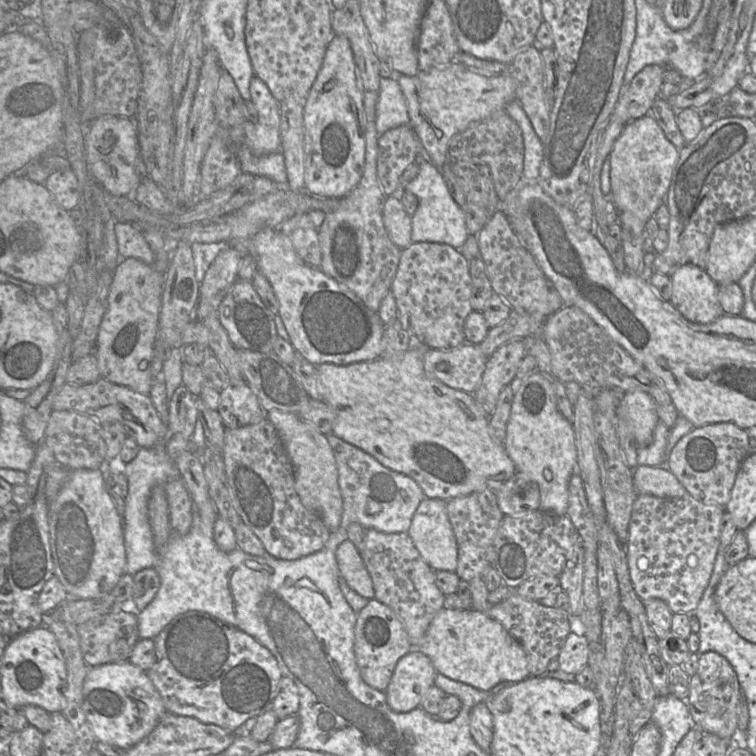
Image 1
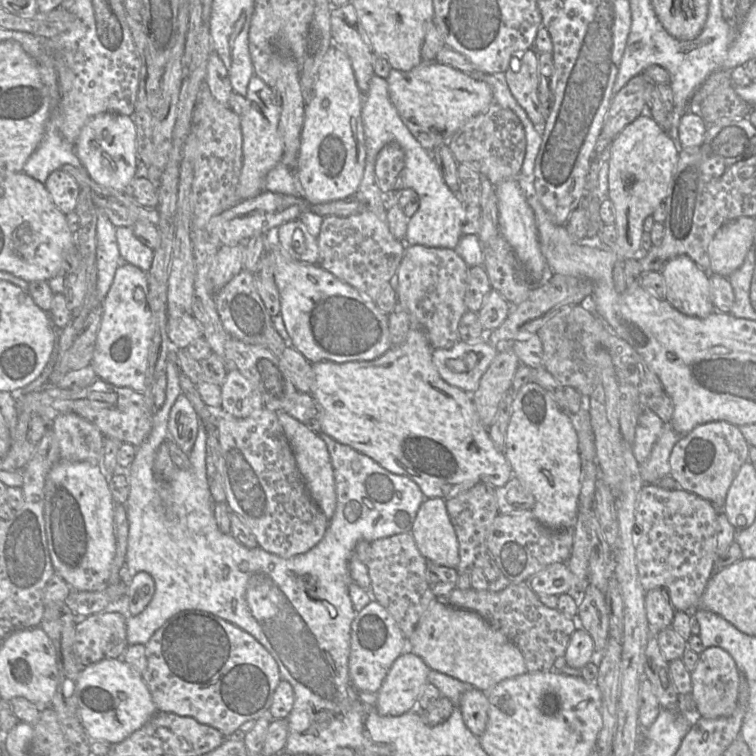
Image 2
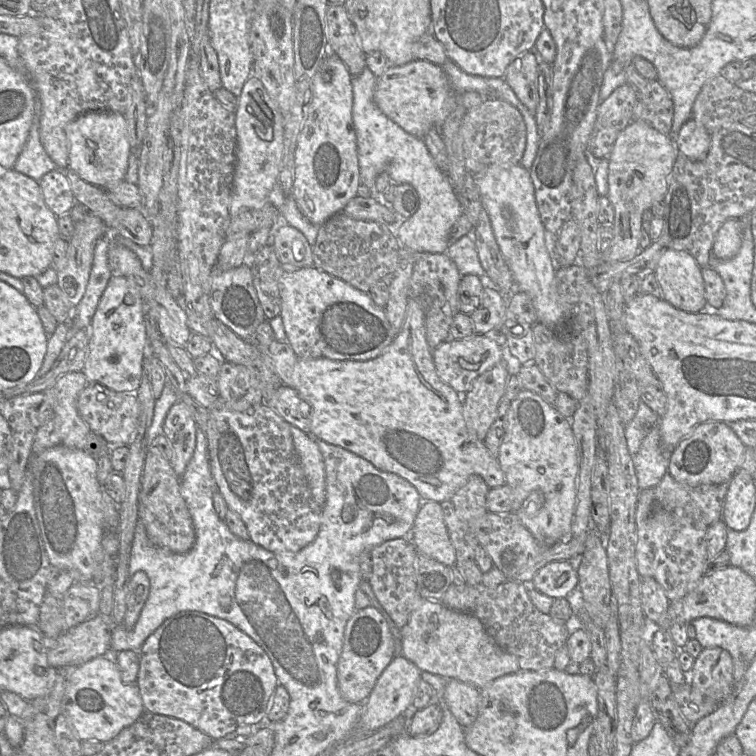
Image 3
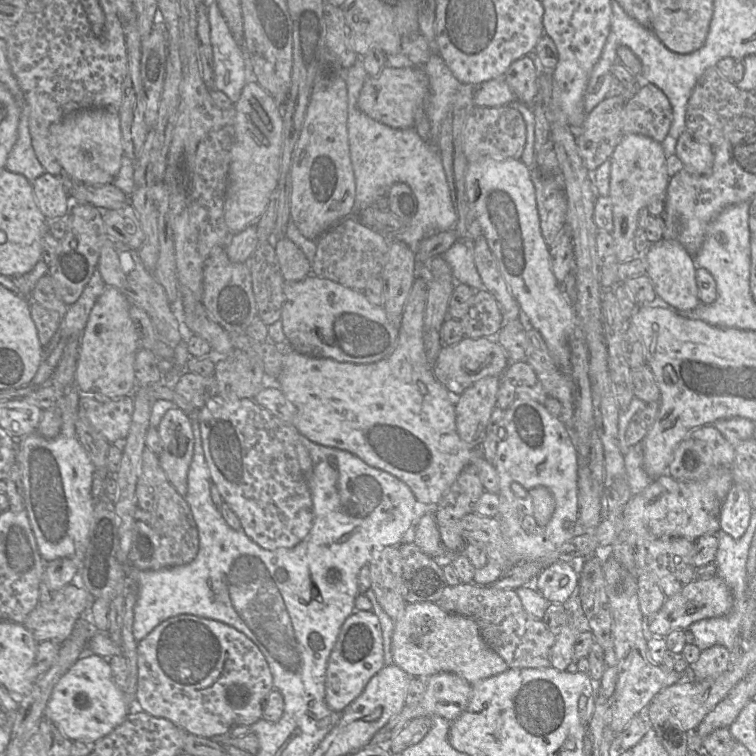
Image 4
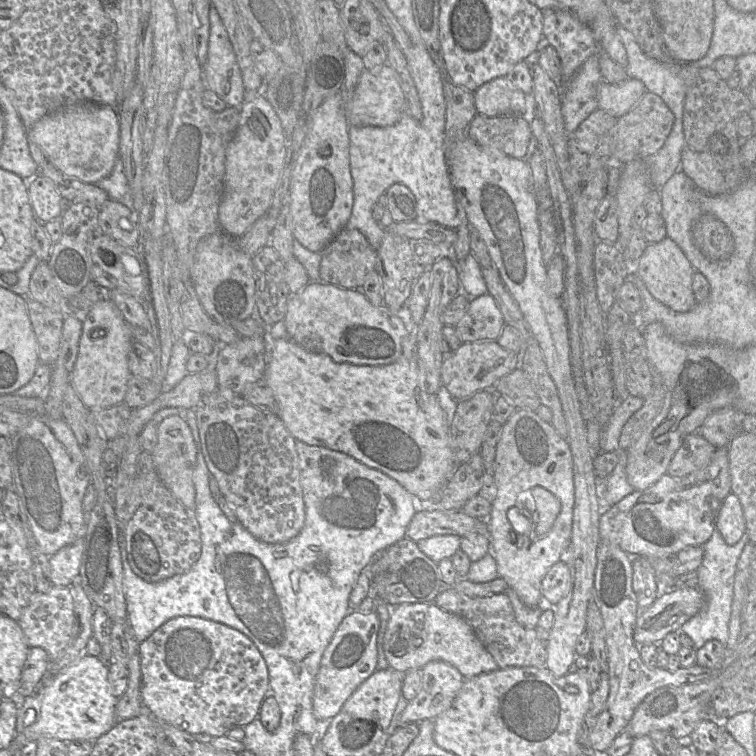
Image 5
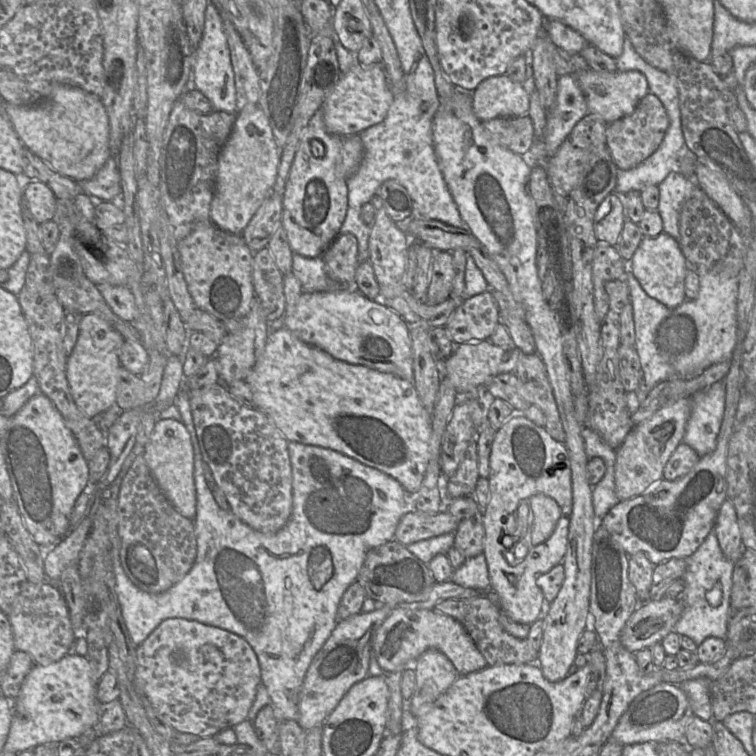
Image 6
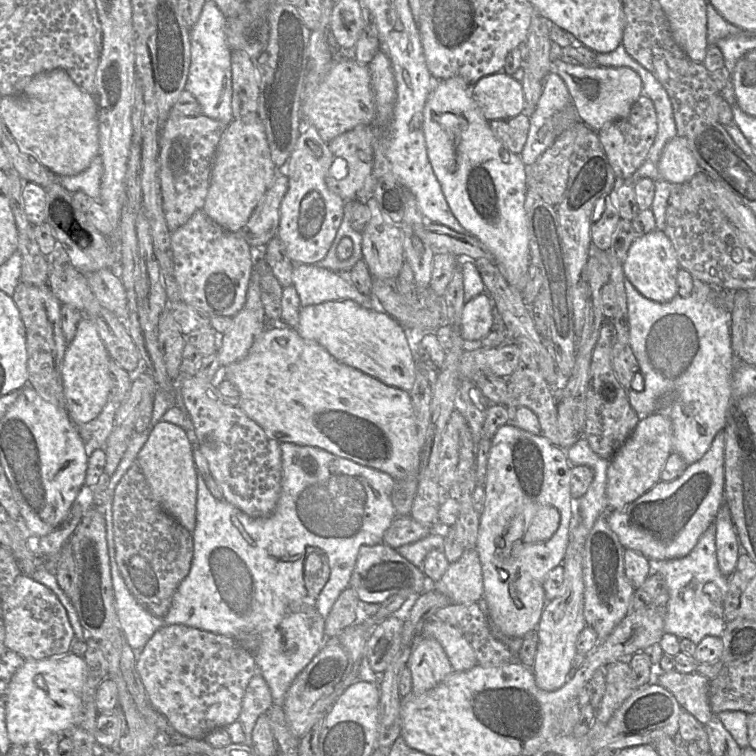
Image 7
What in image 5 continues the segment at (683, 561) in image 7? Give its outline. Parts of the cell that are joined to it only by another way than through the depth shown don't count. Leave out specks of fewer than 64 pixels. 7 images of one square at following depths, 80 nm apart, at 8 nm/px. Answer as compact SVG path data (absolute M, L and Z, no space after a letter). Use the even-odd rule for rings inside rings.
M715 530L711 538L703 545L703 561L696 572L698 575L698 587L703 591L706 603L695 616L680 628L681 633L687 634L693 640L696 650L709 640L718 640L724 645L728 641L736 567L748 542L748 535L745 532L736 544L728 545L719 531Z

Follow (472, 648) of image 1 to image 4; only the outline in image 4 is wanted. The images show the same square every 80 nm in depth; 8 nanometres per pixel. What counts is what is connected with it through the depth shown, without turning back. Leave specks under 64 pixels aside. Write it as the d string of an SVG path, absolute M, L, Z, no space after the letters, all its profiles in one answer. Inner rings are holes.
M435 602L406 605L401 617L394 621L392 655L394 663L412 677L428 678L440 672L451 672L470 684L509 669L483 640L473 619L447 612Z

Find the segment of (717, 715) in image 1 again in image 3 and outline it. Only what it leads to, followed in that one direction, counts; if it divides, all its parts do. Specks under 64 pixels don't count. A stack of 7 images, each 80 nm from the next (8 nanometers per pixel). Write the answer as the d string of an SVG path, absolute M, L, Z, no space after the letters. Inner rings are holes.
M720 647L704 648L696 657L688 675L693 689L722 703L732 693L733 660L731 654Z

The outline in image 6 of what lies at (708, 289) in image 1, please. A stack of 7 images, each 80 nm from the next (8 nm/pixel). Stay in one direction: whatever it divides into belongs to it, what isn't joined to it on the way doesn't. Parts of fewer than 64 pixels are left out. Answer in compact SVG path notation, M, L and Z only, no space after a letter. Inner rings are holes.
M665 232L656 237L644 237L629 261L629 271L646 294L668 308L676 308L686 300L684 281L687 270L688 262L679 243Z

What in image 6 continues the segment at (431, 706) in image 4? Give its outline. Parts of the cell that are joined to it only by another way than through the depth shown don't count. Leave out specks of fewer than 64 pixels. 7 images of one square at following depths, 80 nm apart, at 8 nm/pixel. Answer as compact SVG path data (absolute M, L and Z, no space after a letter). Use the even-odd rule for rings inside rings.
M428 649L413 664L416 686L407 709L414 718L420 716L458 678L451 661L440 651Z

